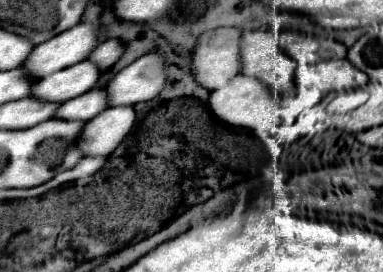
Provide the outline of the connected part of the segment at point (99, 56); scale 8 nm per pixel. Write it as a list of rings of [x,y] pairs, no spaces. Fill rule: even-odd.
[[[107,39],[89,55],[89,59],[97,61],[97,65],[101,65],[103,69],[109,69],[111,65],[115,65],[115,61],[119,61],[123,53],[125,53],[125,45],[121,39]]]

